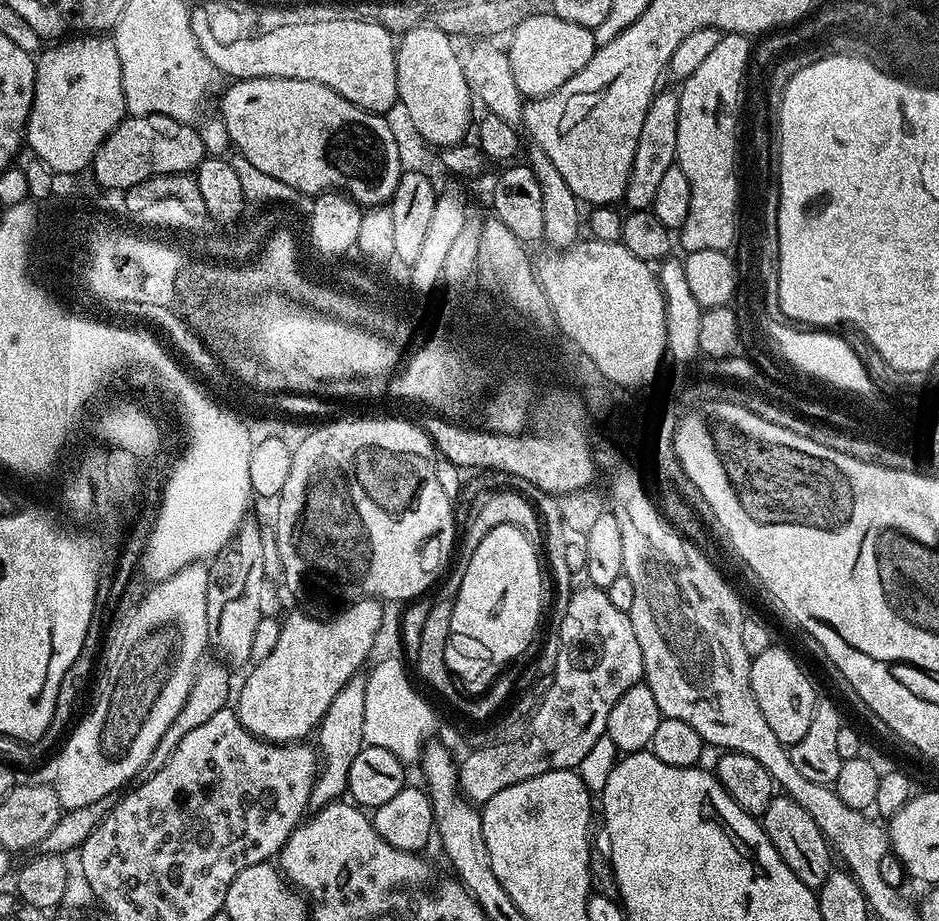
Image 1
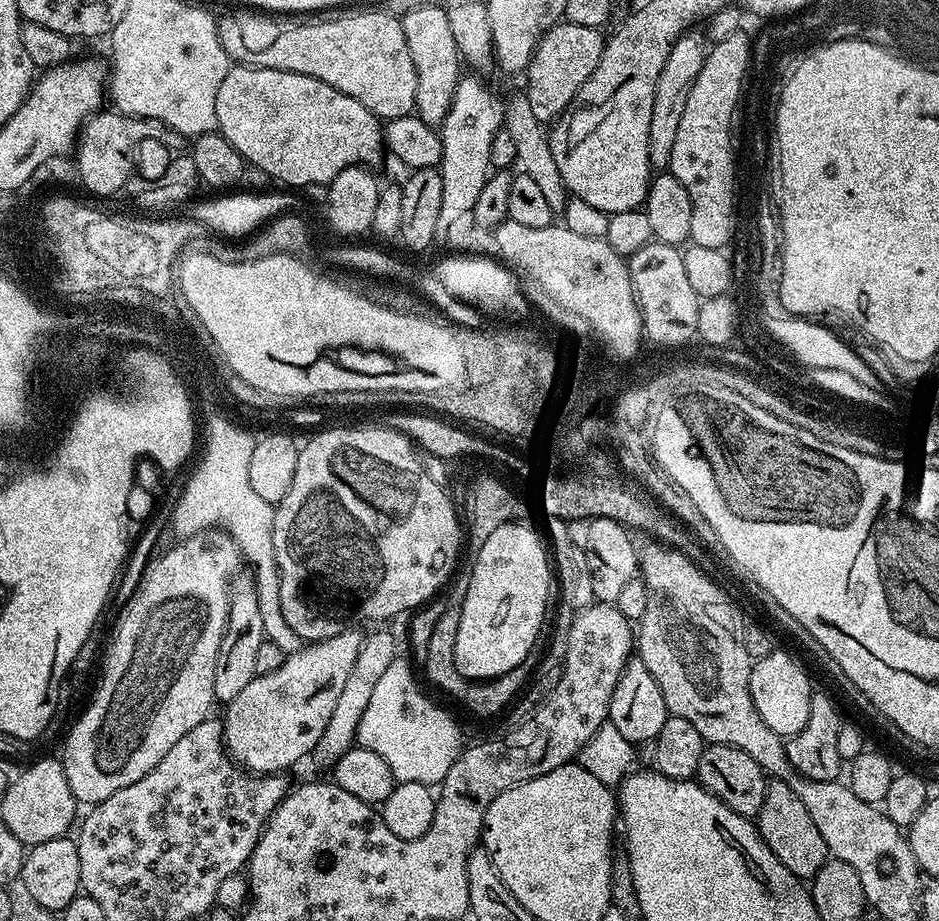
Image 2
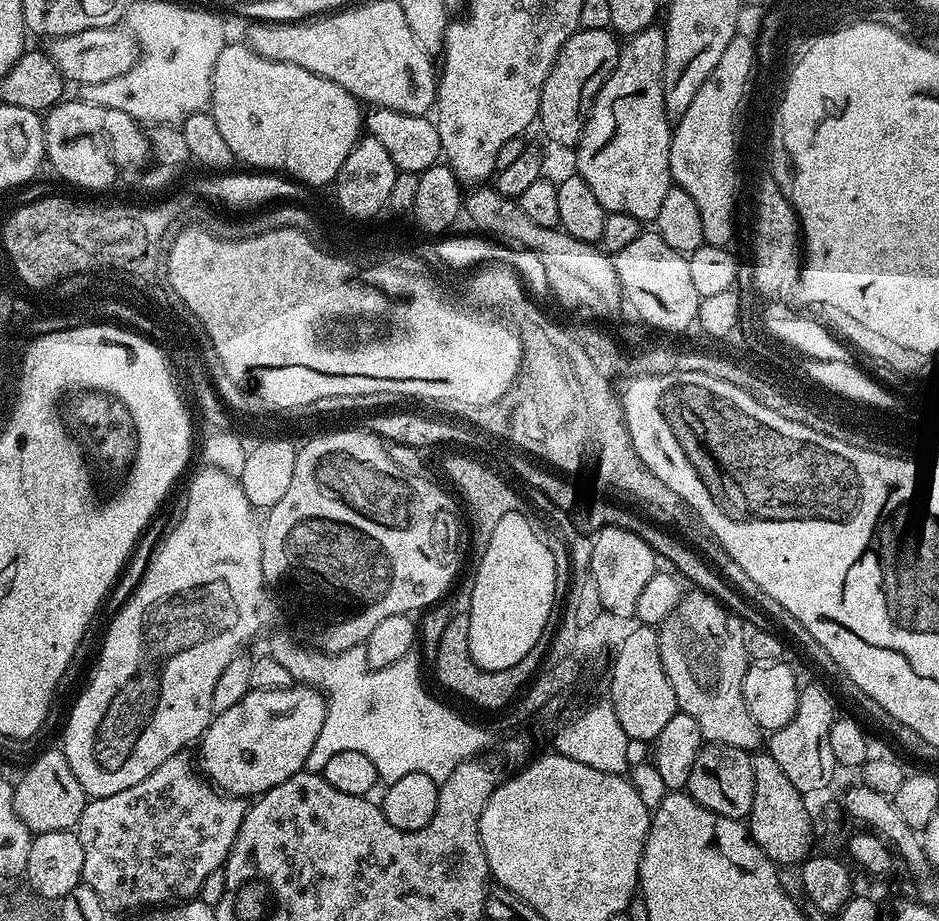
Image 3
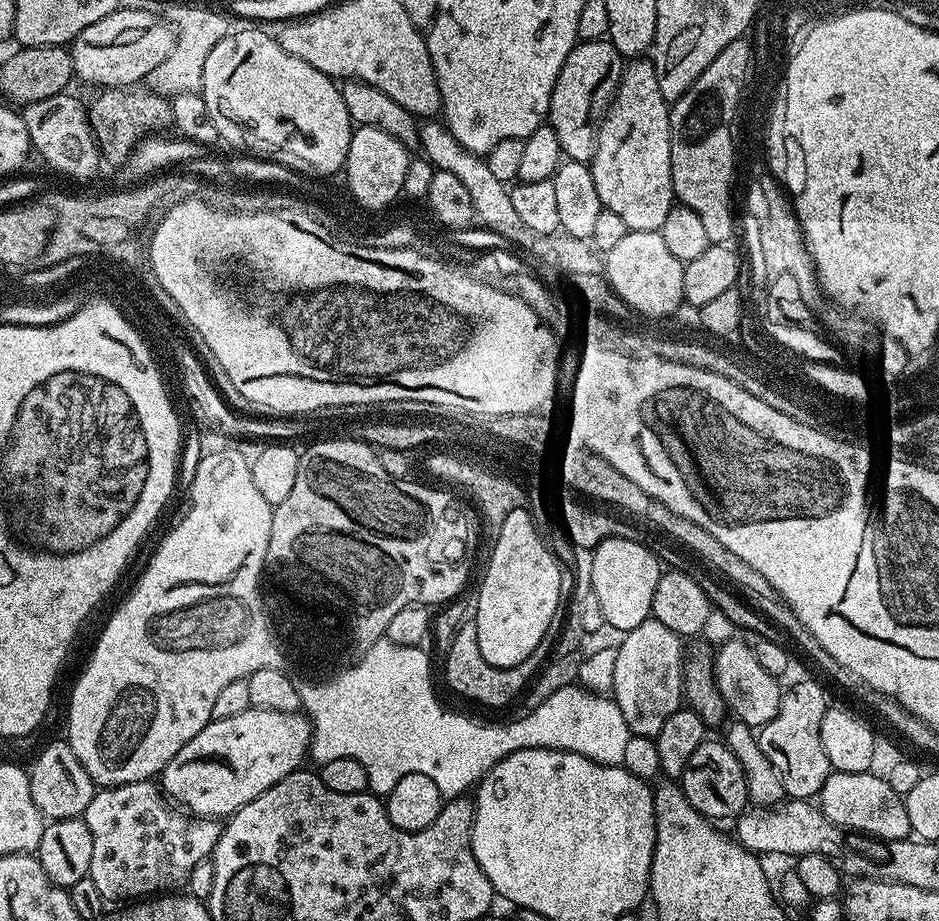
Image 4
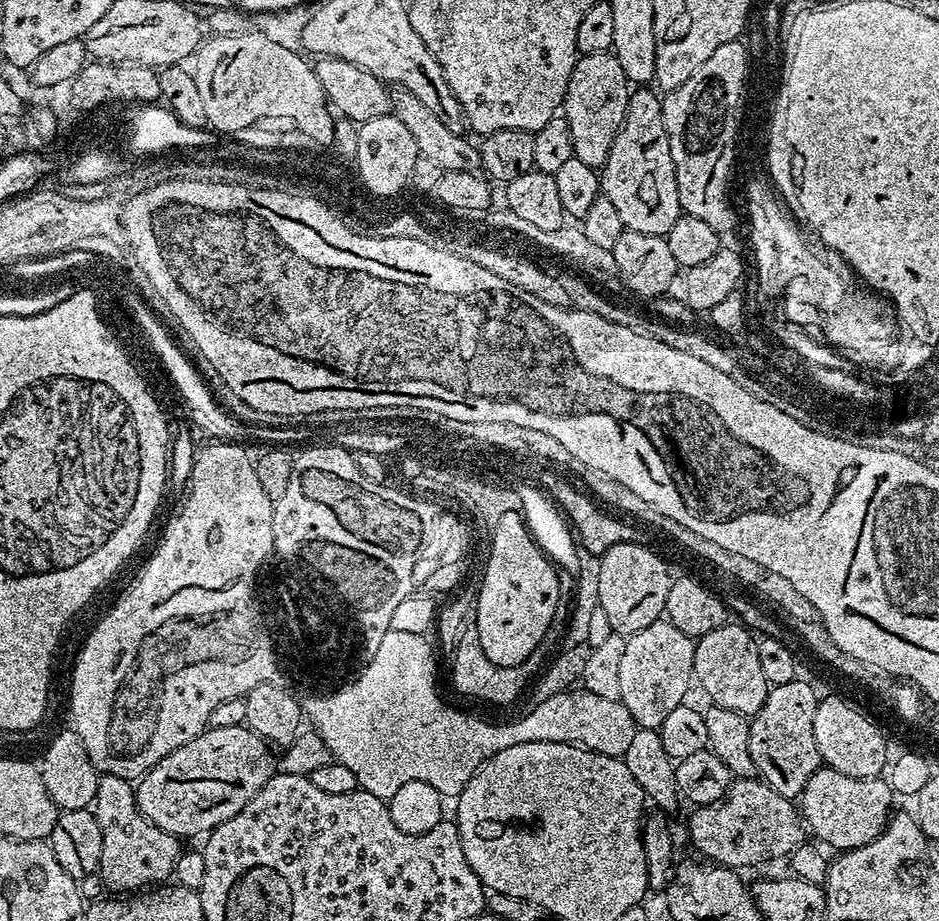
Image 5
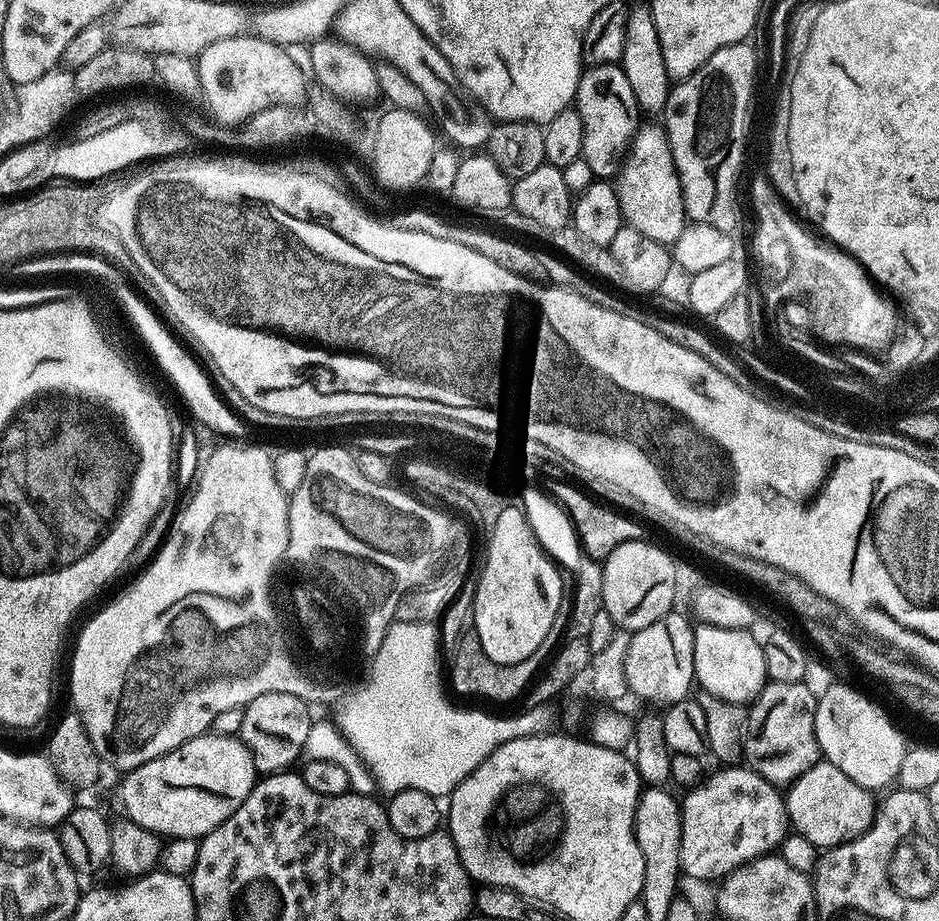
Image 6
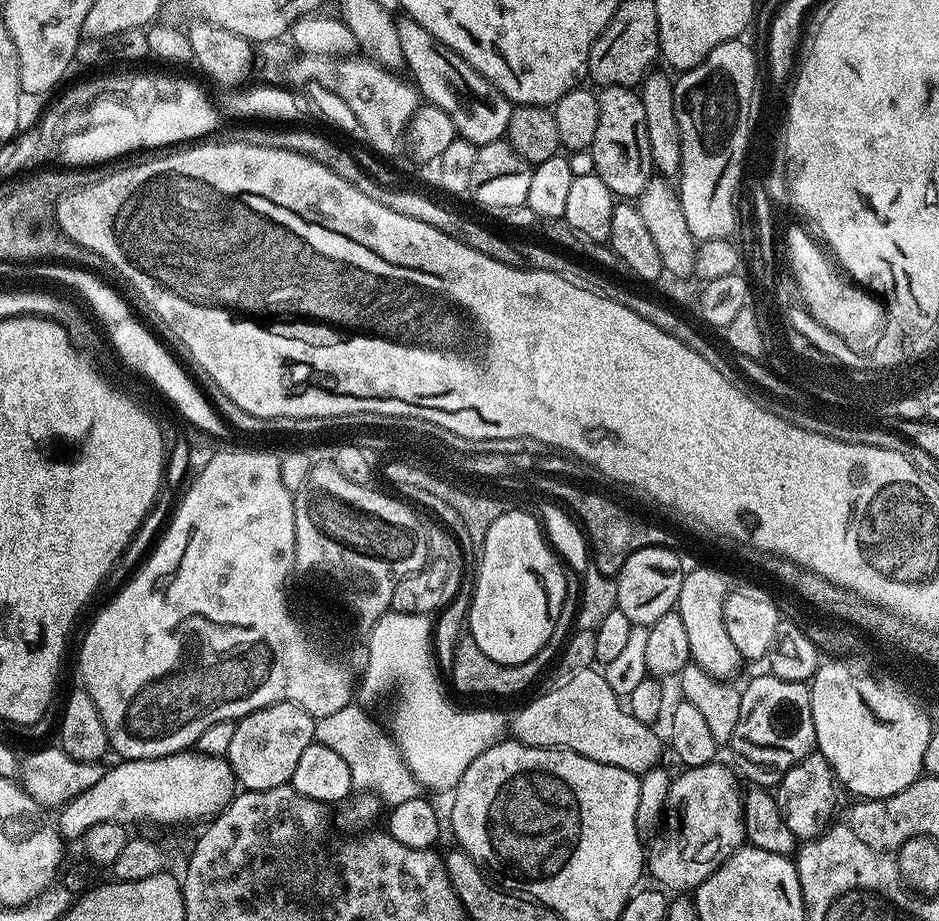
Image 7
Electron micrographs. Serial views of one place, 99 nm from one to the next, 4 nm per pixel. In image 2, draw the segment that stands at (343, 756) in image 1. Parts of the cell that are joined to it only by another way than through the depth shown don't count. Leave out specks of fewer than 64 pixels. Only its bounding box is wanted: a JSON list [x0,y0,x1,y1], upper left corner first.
[314,630,398,770]

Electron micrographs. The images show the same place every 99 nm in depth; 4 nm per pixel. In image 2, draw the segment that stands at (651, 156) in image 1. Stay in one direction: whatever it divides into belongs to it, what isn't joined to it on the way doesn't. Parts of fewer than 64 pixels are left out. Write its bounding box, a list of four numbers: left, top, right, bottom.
[650,30,708,170]

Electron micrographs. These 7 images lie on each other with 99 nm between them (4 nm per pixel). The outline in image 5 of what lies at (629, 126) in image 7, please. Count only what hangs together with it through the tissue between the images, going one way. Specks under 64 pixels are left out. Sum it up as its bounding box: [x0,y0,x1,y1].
[562,51,630,170]

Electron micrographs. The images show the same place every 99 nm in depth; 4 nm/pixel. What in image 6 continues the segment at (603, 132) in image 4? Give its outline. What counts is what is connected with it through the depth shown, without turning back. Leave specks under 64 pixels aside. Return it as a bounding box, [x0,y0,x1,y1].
[614,126,686,244]

